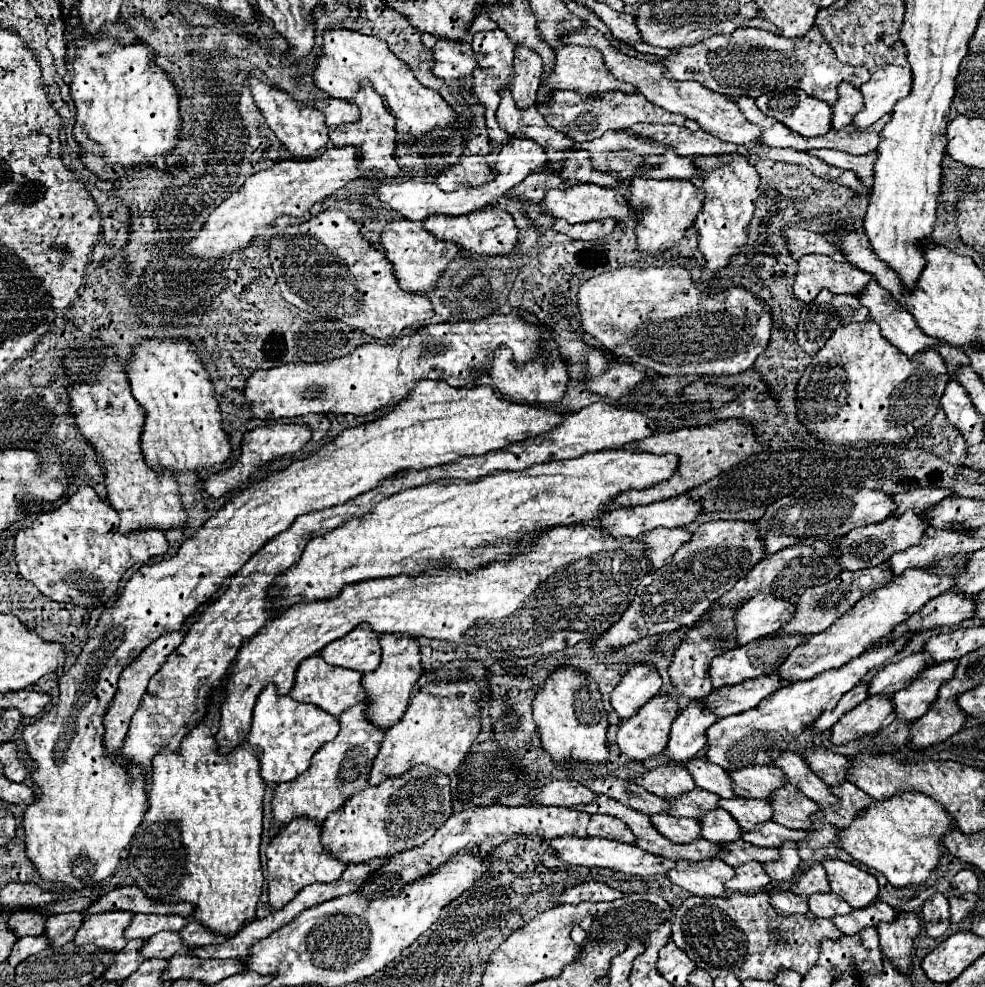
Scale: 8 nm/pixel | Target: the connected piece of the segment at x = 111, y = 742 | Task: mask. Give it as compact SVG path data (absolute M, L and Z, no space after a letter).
M188 621L180 631L168 633L168 635L156 639L154 643L150 643L150 645L148 645L148 647L136 657L136 661L132 661L132 663L122 671L120 681L118 681L118 693L116 693L112 705L110 705L108 713L106 713L106 719L104 719L104 725L106 725L106 739L104 739L104 743L106 743L106 751L110 751L112 755L118 753L120 747L122 747L122 741L124 741L124 737L126 737L126 731L128 731L130 719L132 719L134 711L138 709L138 703L140 703L142 695L146 693L146 687L148 687L150 677L152 677L152 675L164 665L164 661L168 659L168 655L170 655L180 643L182 643L184 633L190 629L190 625L192 625L192 623Z

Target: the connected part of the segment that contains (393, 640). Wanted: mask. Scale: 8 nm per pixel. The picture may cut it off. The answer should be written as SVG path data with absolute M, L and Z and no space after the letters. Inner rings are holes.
M384 633L380 637L380 647L382 647L382 663L376 671L366 673L362 677L362 685L366 689L366 697L370 699L370 709L368 709L370 713L366 713L368 719L380 729L390 729L406 713L406 707L410 703L410 693L422 675L420 645L410 635Z

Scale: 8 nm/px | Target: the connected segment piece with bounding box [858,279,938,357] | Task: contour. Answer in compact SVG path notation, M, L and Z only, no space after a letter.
M872 279L870 285L866 285L866 289L862 291L862 297L858 299L870 311L870 317L880 325L882 335L908 357L938 343L934 337L922 333L912 313L896 303L892 293L882 289L878 281Z

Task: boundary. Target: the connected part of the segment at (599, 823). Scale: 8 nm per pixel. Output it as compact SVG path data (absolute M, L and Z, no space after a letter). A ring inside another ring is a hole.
M590 815L588 835L616 839L622 843L634 843L634 835L628 829L628 825L618 821L616 817L610 817L610 815Z

